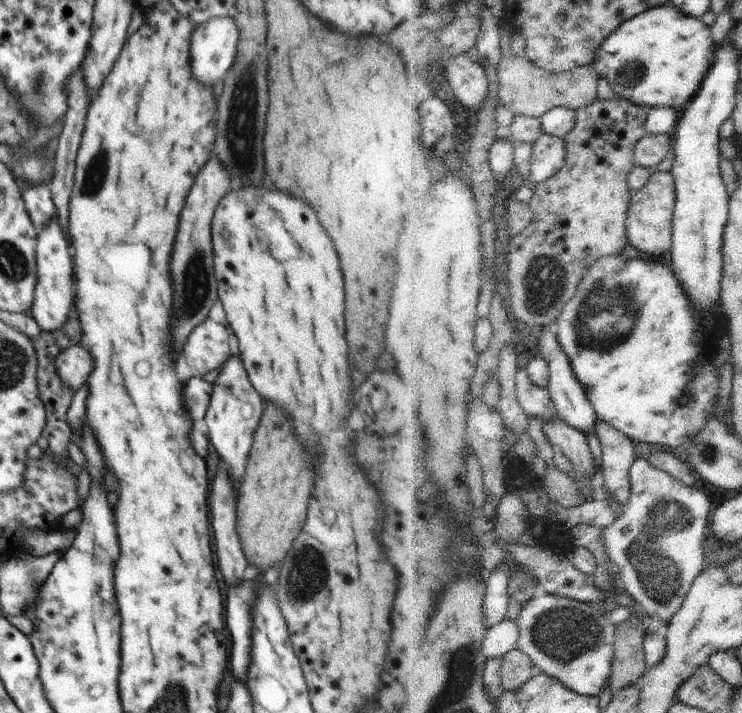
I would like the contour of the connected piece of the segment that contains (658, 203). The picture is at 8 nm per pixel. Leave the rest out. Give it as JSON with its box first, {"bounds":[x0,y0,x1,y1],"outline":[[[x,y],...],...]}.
{"bounds":[629,171,676,258],"outline":[[[658,171],[639,193],[634,194],[629,216],[629,244],[656,258],[672,252],[676,209],[676,177],[673,172]]]}

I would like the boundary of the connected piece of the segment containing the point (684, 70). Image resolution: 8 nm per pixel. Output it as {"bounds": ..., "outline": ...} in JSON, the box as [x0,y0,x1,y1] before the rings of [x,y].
{"bounds":[594,4,717,111],"outline":[[[672,4],[650,9],[625,22],[601,46],[594,64],[617,94],[643,107],[674,107],[683,111],[701,91],[717,60],[717,46],[712,28],[698,17],[688,16]]]}

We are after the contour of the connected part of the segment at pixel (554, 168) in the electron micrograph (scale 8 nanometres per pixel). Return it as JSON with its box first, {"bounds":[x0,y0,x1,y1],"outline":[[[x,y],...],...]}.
{"bounds":[526,132,568,185],"outline":[[[544,132],[535,143],[531,178],[526,182],[541,185],[556,176],[566,166],[568,159],[568,141]]]}

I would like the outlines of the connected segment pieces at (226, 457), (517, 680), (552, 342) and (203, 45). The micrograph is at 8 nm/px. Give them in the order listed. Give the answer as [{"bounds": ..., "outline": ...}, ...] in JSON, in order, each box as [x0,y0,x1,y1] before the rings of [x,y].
[{"bounds":[203,354,264,486],"outline":[[[231,354],[216,375],[218,377],[214,377],[209,405],[203,419],[208,426],[207,436],[219,454],[221,464],[228,469],[232,480],[236,480],[236,486],[240,486],[264,406],[260,394],[252,388],[250,378],[238,355]]]},{"bounds":[503,648,538,691],"outline":[[[515,648],[505,656],[503,666],[503,689],[518,691],[532,680],[538,672],[533,657]]]},{"bounds":[538,327,599,435],"outline":[[[550,327],[543,330],[542,338],[539,341],[542,344],[542,350],[538,350],[539,355],[545,356],[550,361],[551,368],[551,398],[557,404],[559,414],[566,419],[573,427],[585,432],[587,435],[597,434],[597,424],[599,423],[599,414],[593,401],[590,400],[586,387],[577,377],[573,367],[573,360],[564,350],[559,335],[556,336],[550,332]]]},{"bounds":[192,17,238,84],"outline":[[[233,17],[213,18],[196,26],[192,40],[192,72],[202,84],[216,84],[234,64],[238,28]]]}]

